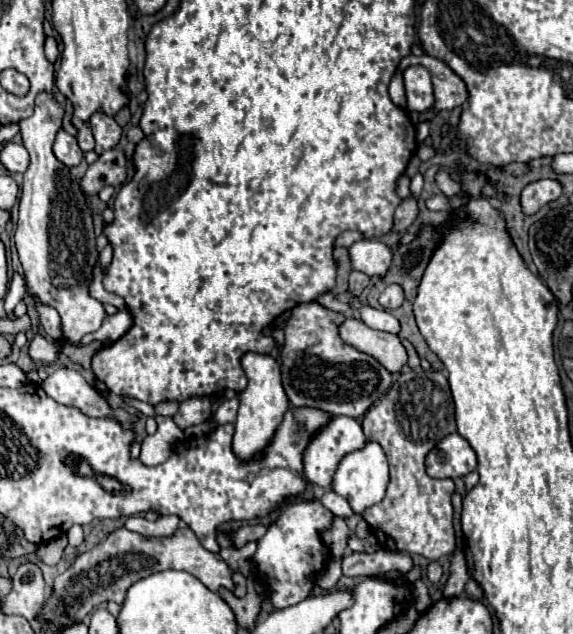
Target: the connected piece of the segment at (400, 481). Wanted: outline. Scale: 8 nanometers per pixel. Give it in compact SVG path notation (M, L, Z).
M407 369L399 375L399 379L391 385L391 389L383 395L383 399L373 405L363 417L363 433L369 441L377 441L389 461L389 485L383 501L375 503L363 513L363 519L369 523L373 535L379 539L381 547L389 551L407 551L415 555L423 555L429 561L435 561L443 555L451 555L455 551L455 531L453 531L453 507L451 495L455 485L451 479L433 479L425 473L425 455L437 445L439 439L455 433L455 405L451 397L451 389L447 377L439 371L423 371Z

